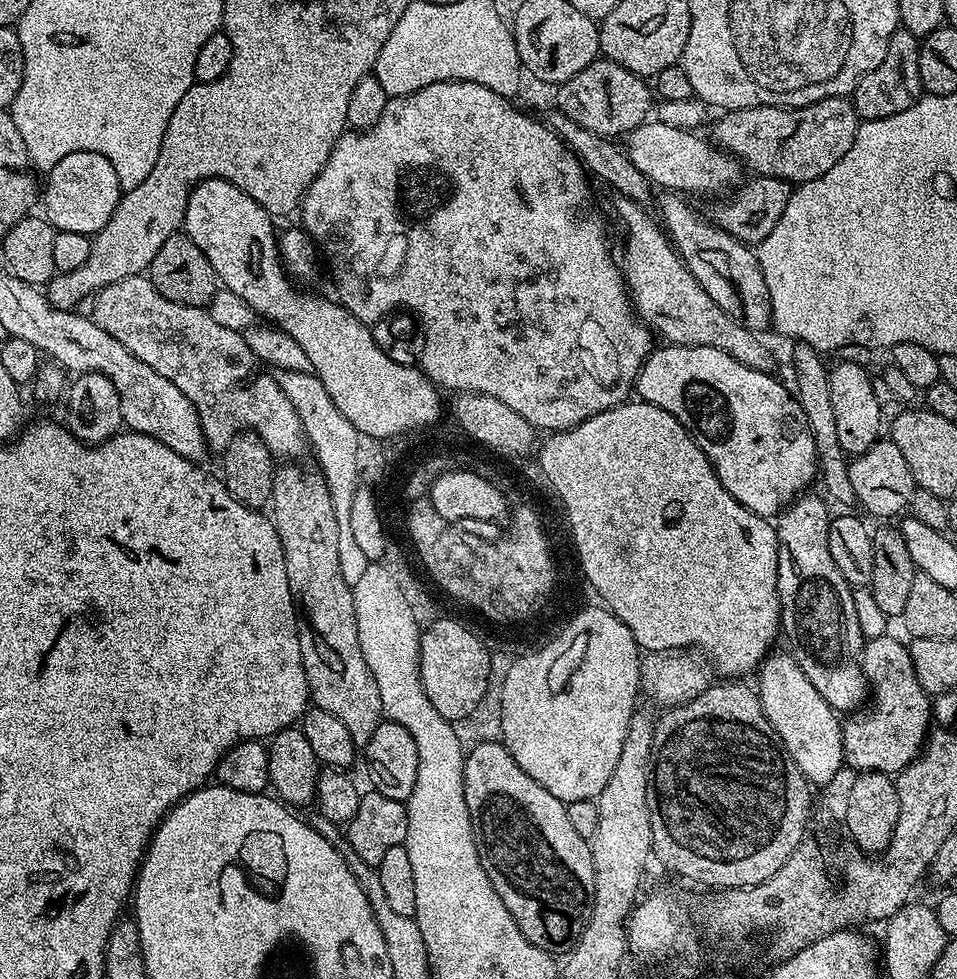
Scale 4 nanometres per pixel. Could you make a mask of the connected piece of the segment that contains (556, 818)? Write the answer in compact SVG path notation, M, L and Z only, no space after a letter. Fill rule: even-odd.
M487 739L472 746L464 757L464 789L482 870L486 870L486 878L490 878L494 890L498 890L498 898L506 902L506 910L510 910L526 939L542 950L559 953L563 944L571 945L579 938L590 918L594 862L589 841L574 831L566 814L568 805L554 798L550 790L538 786L538 782L514 762L503 743Z

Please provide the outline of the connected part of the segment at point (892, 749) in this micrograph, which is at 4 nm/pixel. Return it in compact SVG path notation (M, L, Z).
M885 634L873 640L865 640L864 652L860 655L860 665L864 671L864 677L868 680L872 709L869 712L857 710L843 721L845 765L849 769L856 768L857 773L898 774L907 764L912 763L925 747L930 735L928 723L932 724L934 720L933 701L930 699L929 693L925 692L924 687L918 682L905 641L895 640L892 634Z

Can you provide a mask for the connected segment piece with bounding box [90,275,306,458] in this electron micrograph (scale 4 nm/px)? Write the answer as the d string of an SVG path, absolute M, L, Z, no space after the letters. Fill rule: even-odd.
M147 275L122 278L122 282L106 286L95 293L91 304L90 315L94 323L102 326L102 330L106 330L110 338L118 338L118 342L122 342L122 346L126 346L130 354L146 362L147 366L162 374L163 378L168 378L186 394L198 412L204 440L209 449L224 449L237 434L245 430L257 432L276 458L296 458L306 448L304 428L290 398L286 398L286 394L276 385L272 374L267 371L259 372L256 356L247 346L243 335L239 331L218 325L208 310L170 302L154 287Z

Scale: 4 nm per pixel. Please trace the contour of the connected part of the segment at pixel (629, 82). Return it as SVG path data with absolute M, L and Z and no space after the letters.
M598 58L586 70L578 70L574 78L559 85L556 108L586 130L619 138L649 119L654 108L654 92L645 77L618 66L618 62Z

